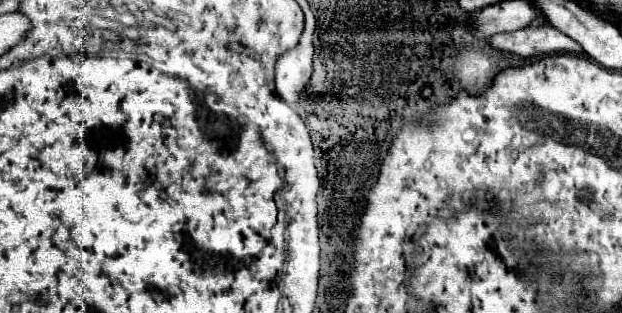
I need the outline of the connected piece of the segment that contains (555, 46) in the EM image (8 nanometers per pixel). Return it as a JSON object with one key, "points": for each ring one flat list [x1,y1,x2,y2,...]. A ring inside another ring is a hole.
{"points":[[539,24,537,28,521,28,515,32,505,32,489,38,489,44,501,52,513,52,519,56,541,56,559,52,581,52,581,46,555,30,549,24]]}

